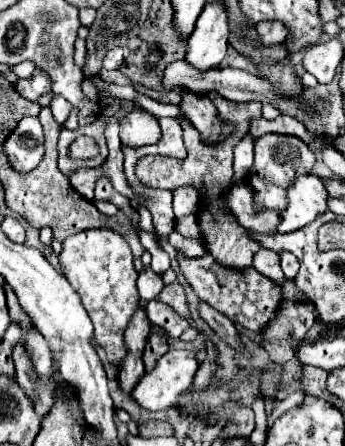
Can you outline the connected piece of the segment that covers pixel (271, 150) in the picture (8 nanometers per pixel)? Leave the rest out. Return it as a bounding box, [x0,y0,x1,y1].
[249,134,315,210]

